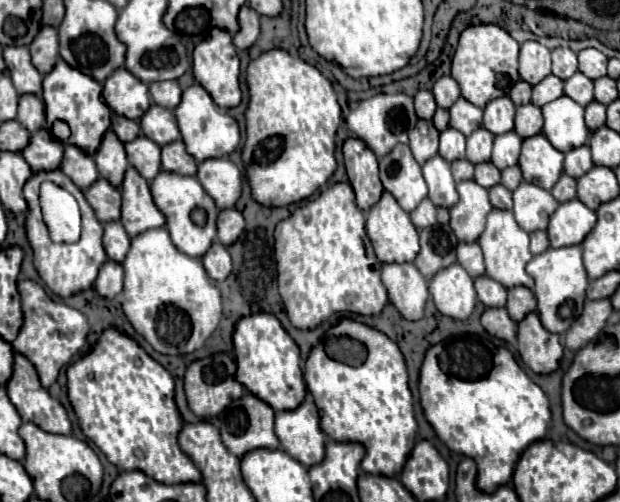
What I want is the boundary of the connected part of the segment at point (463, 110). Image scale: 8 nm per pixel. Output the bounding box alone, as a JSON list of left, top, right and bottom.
[450,97,482,137]

